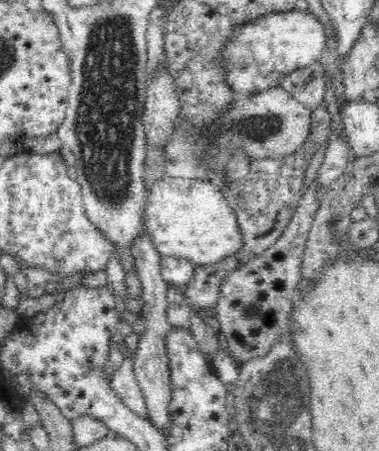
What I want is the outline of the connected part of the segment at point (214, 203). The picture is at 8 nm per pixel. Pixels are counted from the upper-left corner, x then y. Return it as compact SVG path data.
M162 177L154 182L148 189L143 223L145 223L145 231L151 237L152 245L160 255L187 259L196 266L216 263L222 258L234 255L235 251L243 246L240 226L233 207L223 196L220 185L206 179Z

